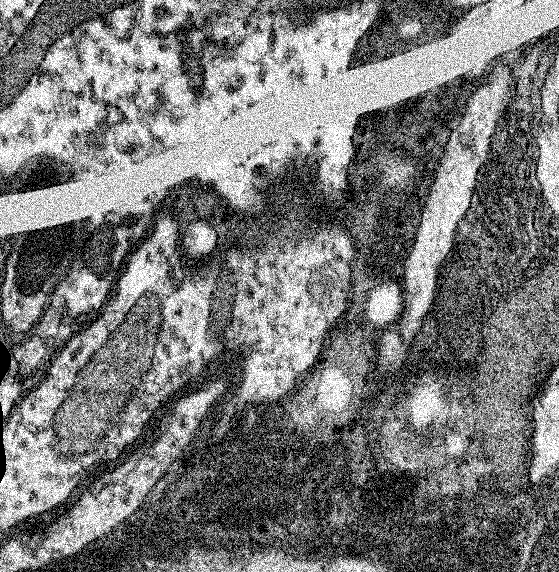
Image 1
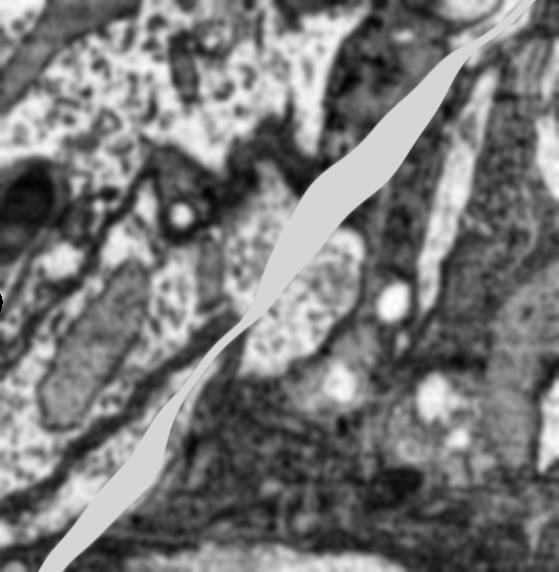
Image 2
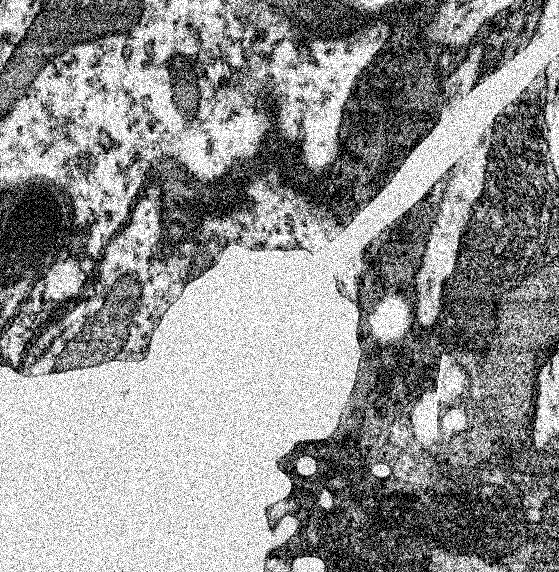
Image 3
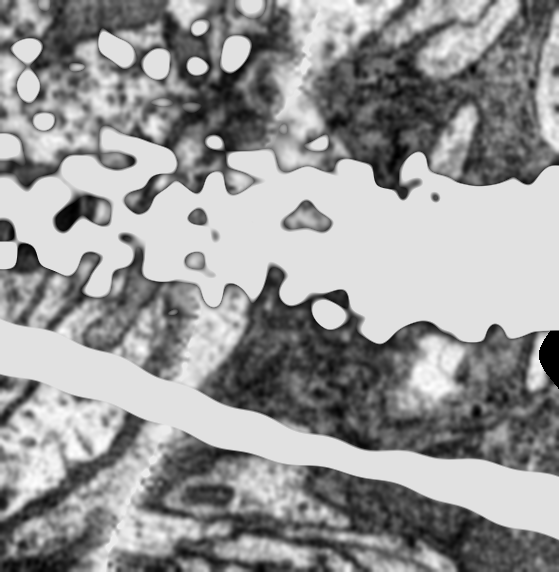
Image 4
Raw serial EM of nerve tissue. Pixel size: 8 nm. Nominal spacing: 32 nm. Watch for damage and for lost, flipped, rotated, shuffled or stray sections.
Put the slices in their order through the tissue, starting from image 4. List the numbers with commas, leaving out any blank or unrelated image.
4, 3, 2, 1

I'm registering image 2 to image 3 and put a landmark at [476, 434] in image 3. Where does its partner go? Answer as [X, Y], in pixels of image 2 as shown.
[476, 454]

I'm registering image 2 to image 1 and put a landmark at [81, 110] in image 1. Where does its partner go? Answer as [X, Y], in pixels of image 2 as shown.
[76, 117]

